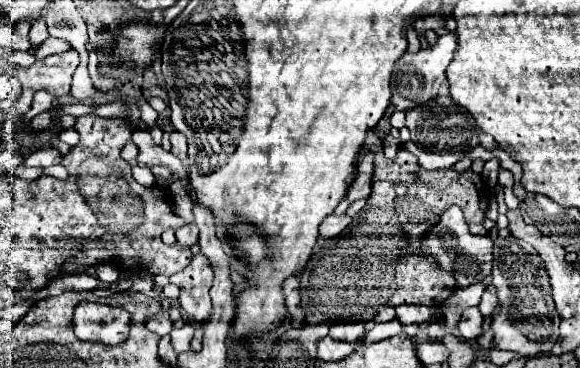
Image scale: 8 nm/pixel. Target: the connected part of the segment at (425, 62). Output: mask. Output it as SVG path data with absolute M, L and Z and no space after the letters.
M444 33L438 37L436 47L428 47L416 55L406 53L398 59L394 71L392 71L392 105L398 111L408 111L426 105L428 101L438 97L438 89L442 81L446 81L446 67L450 65L454 51L458 47L458 35L456 33Z

